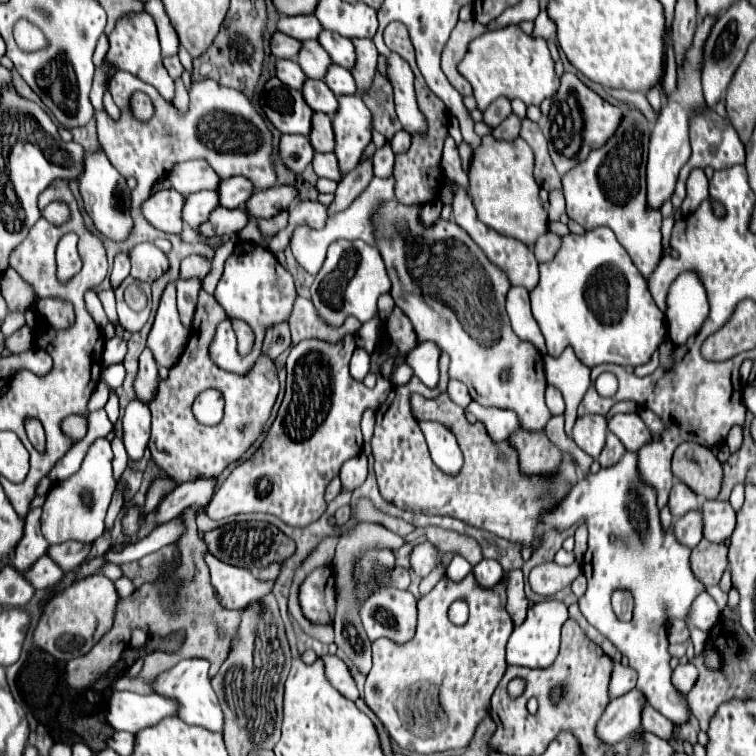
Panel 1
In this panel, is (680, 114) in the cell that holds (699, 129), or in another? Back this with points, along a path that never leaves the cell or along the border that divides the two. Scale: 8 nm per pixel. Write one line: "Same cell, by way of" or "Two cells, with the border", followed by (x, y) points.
Two cells, with the border (671, 200), (680, 171), (691, 157), (690, 121), (701, 112), (710, 109)

